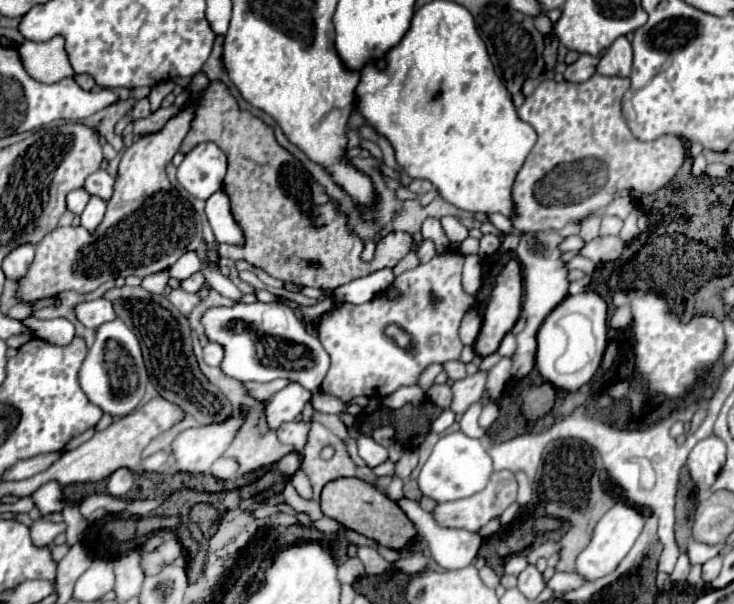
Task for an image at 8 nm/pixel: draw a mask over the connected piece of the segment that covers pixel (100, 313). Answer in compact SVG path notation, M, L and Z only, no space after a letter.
M107 299L97 301L83 301L75 305L75 317L89 329L97 329L101 323L115 319L113 305Z

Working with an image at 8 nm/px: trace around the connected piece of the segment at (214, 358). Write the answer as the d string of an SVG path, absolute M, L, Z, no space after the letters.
M207 343L205 349L203 349L203 361L205 361L207 365L211 365L211 367L219 367L221 359L223 359L223 349L221 349L221 345L217 345L217 343Z

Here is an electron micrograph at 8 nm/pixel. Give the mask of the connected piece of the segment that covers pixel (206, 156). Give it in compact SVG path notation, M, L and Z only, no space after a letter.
M199 143L191 149L177 167L177 181L195 197L209 199L225 177L225 153L217 145Z

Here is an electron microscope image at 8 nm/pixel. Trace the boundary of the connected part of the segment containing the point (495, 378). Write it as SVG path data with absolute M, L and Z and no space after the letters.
M503 357L491 371L489 371L489 377L487 377L487 395L491 399L499 399L509 377L511 377L511 367L513 367L513 357Z

